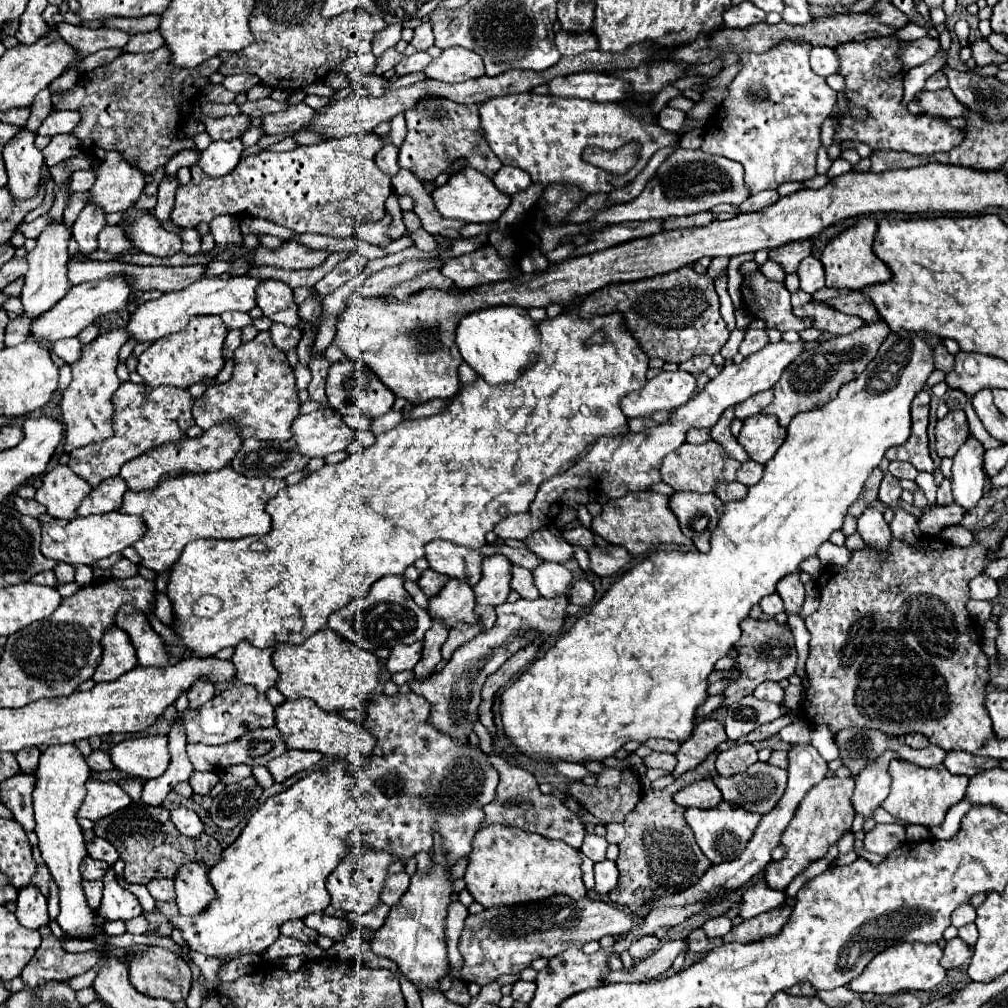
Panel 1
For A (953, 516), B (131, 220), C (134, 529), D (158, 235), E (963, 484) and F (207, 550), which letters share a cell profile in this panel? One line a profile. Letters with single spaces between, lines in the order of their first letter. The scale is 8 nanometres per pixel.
A
B D
C
E
F

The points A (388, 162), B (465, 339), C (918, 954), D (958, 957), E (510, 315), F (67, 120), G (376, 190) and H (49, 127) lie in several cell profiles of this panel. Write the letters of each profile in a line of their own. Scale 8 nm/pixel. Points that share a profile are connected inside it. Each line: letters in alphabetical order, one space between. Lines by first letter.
A
B E
C
D
F H
G

